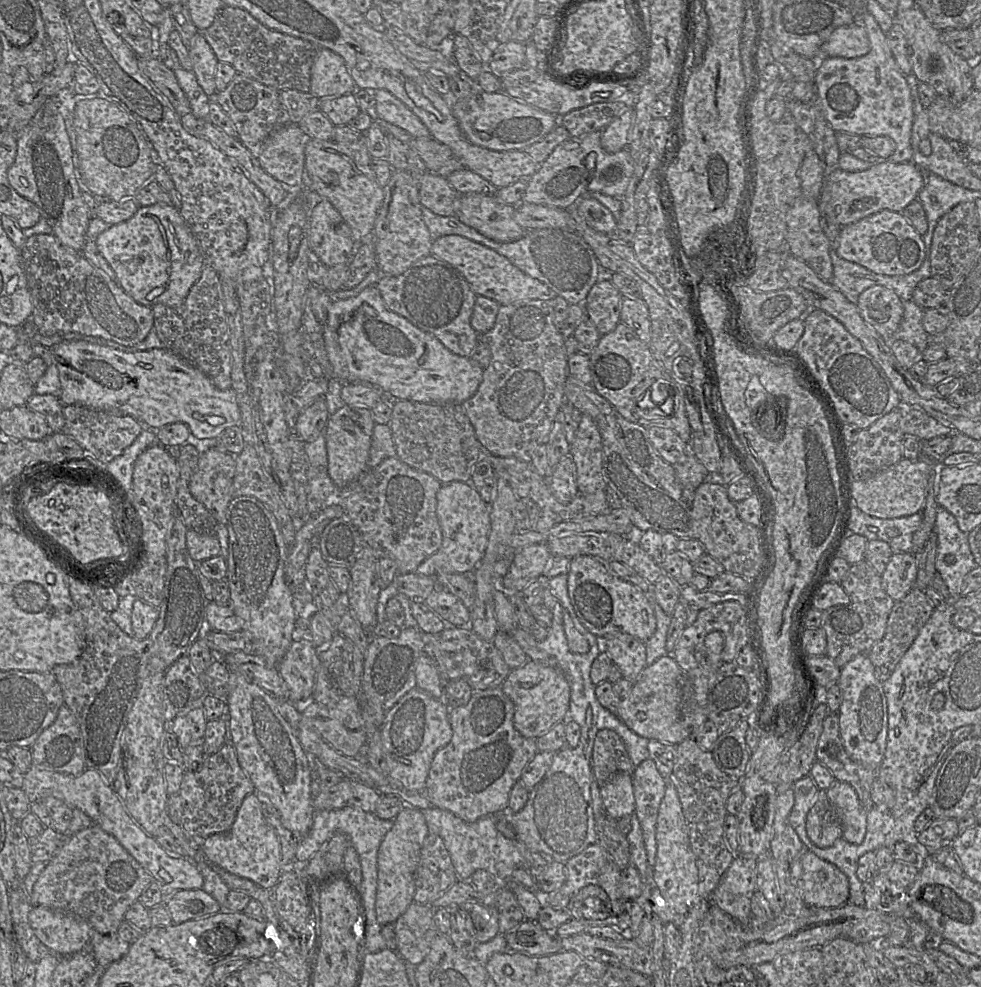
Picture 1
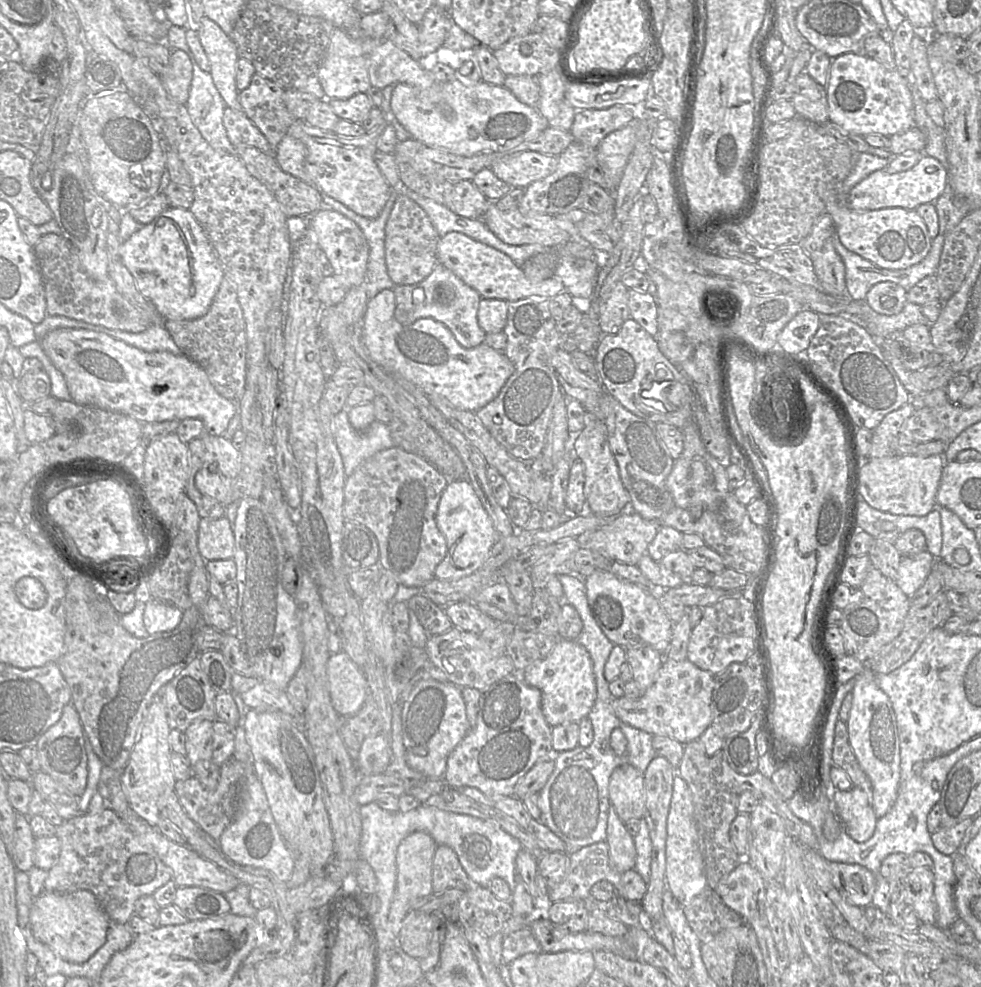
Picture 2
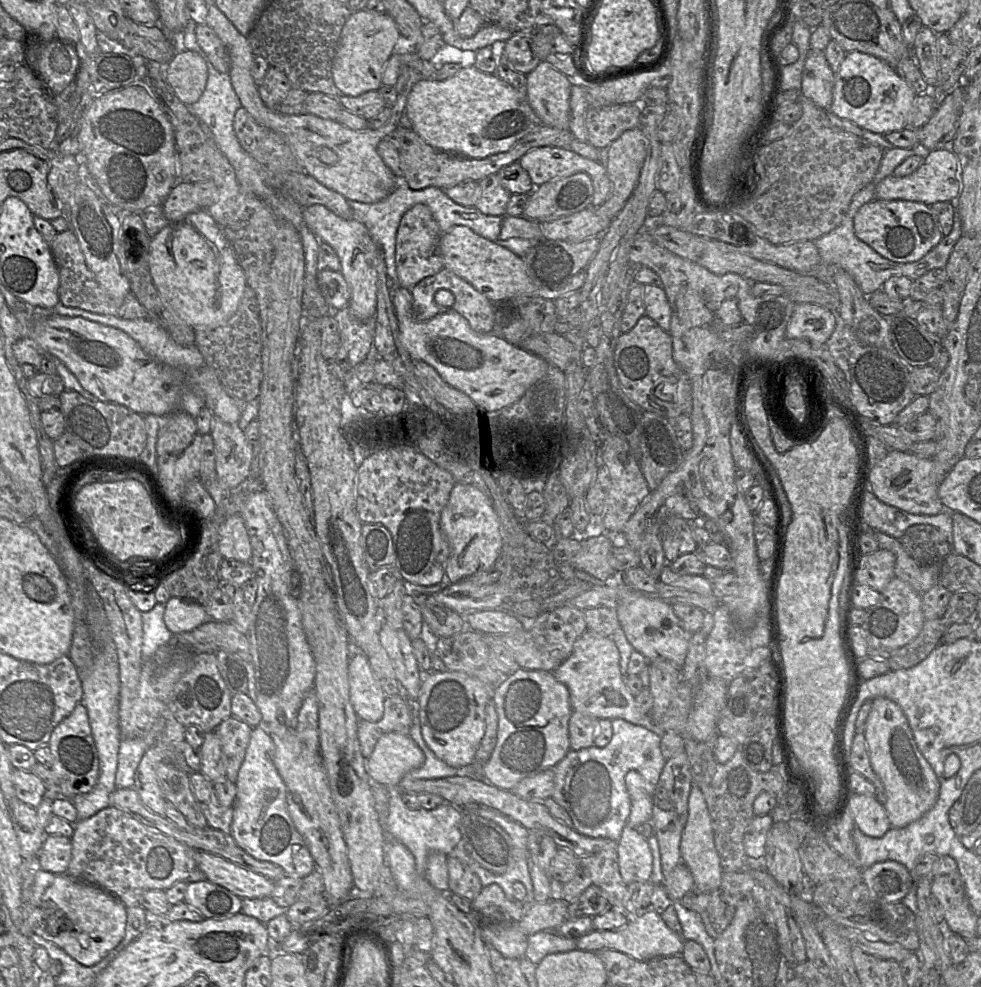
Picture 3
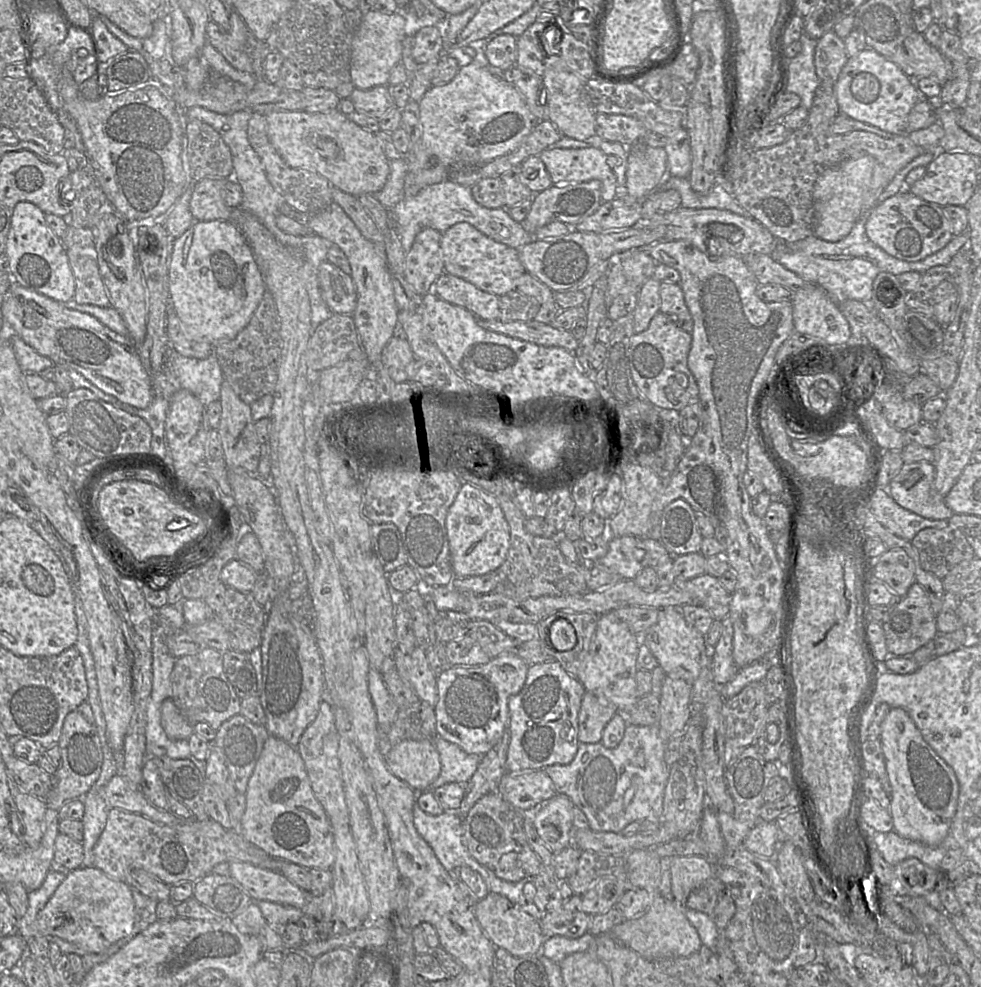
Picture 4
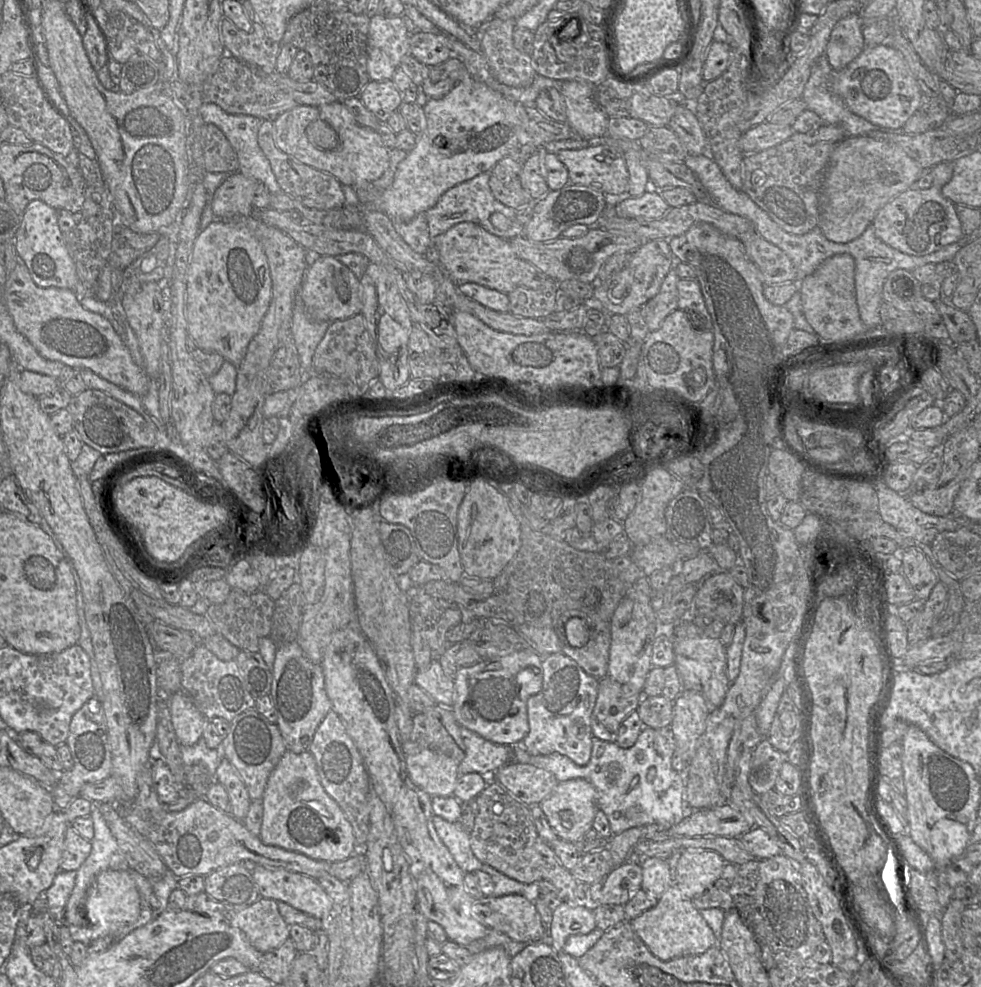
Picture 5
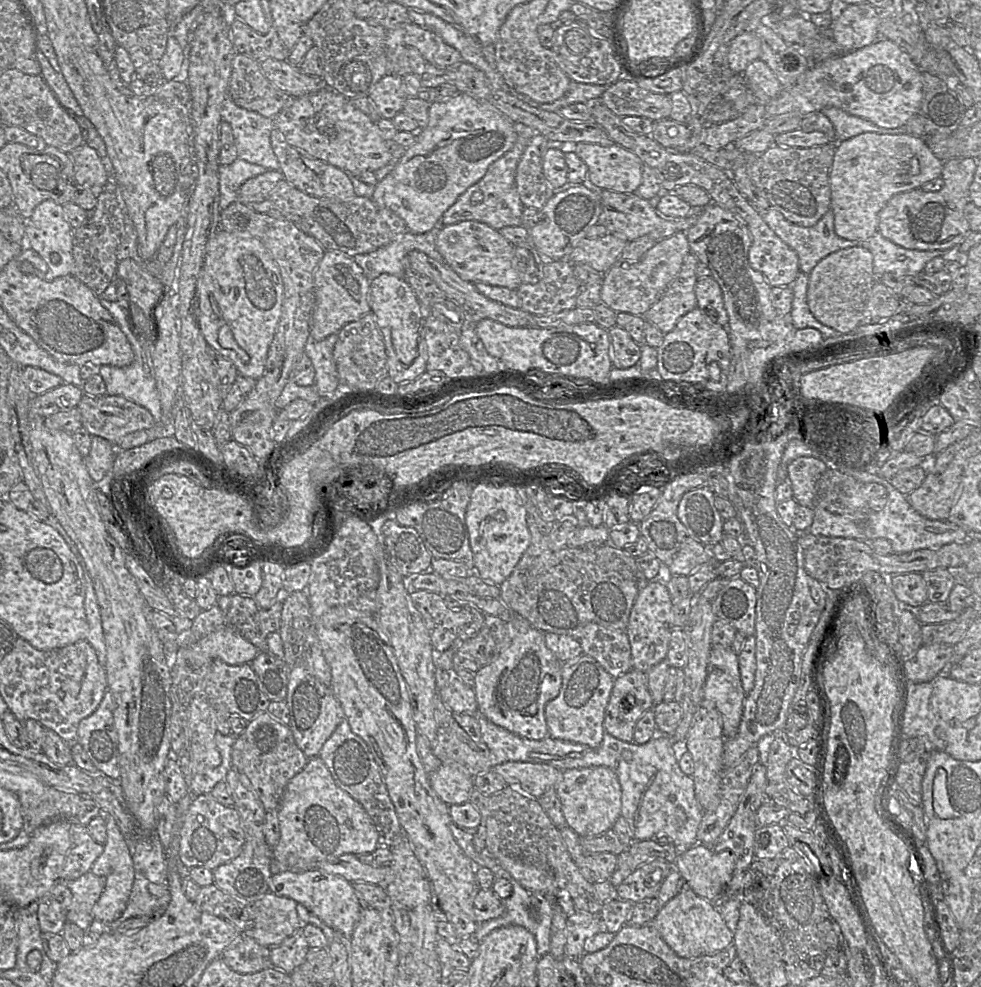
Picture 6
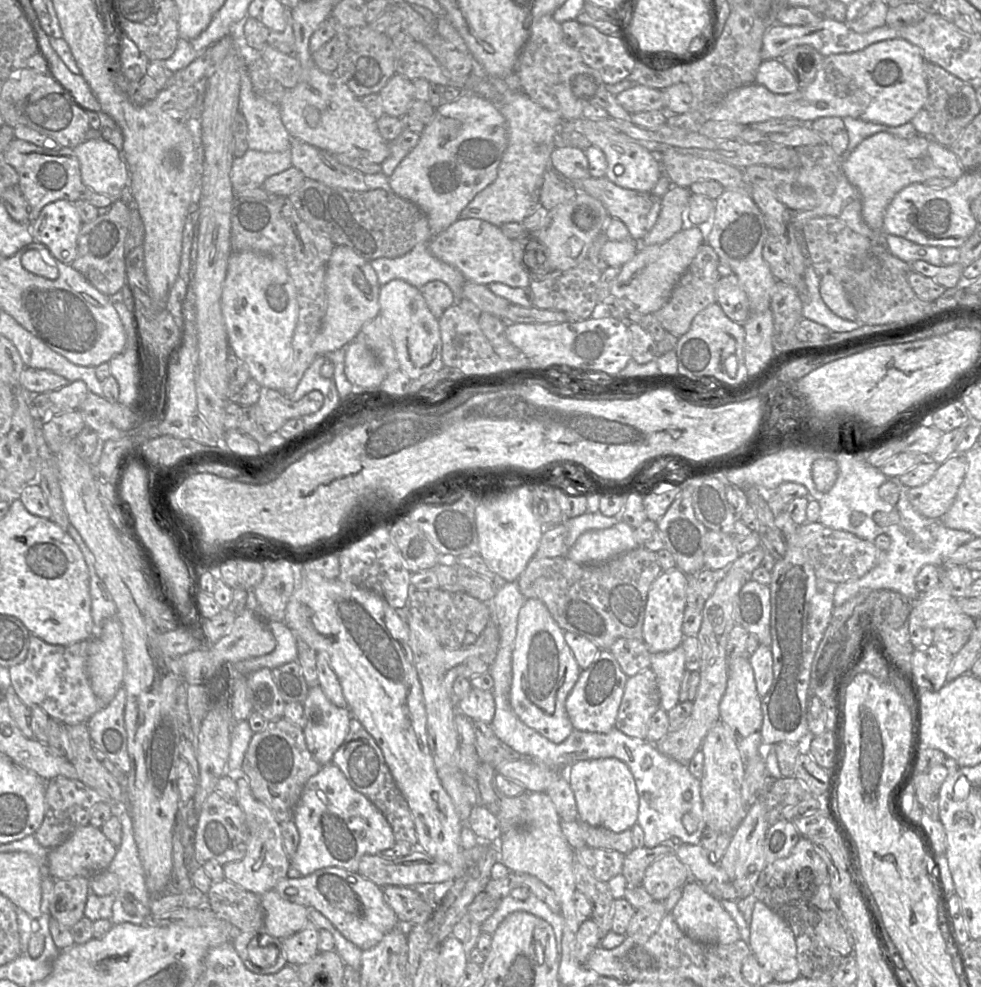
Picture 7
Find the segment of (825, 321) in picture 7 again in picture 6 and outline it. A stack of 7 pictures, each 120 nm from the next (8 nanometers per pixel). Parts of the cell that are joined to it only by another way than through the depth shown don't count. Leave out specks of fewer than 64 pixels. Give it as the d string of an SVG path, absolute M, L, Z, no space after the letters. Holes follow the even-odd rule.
M800 271L792 285L793 302L790 319L795 329L815 328L820 331L825 338L842 335L838 331L819 322L811 313L807 302L808 285L809 274Z

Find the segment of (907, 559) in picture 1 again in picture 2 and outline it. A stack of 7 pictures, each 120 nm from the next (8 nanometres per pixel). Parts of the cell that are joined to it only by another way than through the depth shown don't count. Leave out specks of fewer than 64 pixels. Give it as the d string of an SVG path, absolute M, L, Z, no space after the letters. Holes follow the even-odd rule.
M927 551L902 557L894 582L910 598L924 584L936 560Z

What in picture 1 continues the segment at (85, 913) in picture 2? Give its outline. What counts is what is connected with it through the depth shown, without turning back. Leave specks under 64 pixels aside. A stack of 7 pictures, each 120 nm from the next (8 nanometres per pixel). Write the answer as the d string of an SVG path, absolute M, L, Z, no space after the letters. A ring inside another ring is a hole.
M32 907L29 923L35 936L58 956L81 952L94 938L94 931L86 922L46 907Z

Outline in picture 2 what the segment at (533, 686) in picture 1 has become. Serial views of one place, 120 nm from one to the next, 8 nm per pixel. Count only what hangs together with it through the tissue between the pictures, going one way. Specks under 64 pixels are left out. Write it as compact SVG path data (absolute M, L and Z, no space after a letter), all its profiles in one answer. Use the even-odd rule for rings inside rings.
M559 639L542 660L519 672L525 682L541 691L541 707L546 722L552 728L579 723L588 717L596 700L596 680L588 651L576 640Z

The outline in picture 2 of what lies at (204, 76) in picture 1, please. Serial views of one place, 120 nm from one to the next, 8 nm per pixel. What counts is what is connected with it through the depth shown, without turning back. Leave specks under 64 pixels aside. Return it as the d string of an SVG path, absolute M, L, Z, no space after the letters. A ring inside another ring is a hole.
M206 16L201 18L197 32L210 62L209 73L226 106L243 112L236 87L236 64L240 58L235 43L217 23Z

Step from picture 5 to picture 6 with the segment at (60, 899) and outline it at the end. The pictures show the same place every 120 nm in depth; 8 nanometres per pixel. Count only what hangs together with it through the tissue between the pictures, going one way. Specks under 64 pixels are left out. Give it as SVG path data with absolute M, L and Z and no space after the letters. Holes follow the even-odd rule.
M87 872L77 879L65 882L72 893L67 911L67 922L74 923L83 931L95 920L92 909L104 890L104 879Z

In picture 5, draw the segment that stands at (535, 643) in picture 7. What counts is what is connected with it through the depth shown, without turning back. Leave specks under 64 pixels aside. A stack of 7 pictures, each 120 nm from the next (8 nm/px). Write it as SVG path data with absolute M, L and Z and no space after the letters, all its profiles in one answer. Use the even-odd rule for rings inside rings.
M513 652L496 659L460 667L453 677L455 693L450 707L457 723L496 744L519 744L529 732L527 701L543 684L543 657L533 652Z

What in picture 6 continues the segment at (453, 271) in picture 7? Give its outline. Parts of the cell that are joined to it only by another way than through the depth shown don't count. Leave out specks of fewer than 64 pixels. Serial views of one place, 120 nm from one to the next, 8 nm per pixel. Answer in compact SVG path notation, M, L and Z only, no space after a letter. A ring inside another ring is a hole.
M439 224L423 234L408 231L389 244L371 253L356 255L353 259L370 282L383 273L404 278L406 270L410 268L408 255L411 251L421 251L433 259L443 260L436 247L442 227Z

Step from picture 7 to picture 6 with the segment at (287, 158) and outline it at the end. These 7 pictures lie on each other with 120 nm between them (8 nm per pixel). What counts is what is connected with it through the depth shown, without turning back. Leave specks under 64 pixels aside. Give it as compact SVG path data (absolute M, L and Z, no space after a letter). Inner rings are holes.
M237 158L228 165L219 166L219 208L226 209L229 204L238 200L241 185L250 178L268 170L260 165Z

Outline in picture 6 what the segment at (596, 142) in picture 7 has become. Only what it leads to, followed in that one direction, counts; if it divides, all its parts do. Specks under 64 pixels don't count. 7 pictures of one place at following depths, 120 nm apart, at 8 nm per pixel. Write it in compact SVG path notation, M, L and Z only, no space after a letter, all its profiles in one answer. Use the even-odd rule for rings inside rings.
M579 143L575 153L587 165L586 182L597 190L612 190L619 193L635 193L642 182L643 162L633 152L613 144L602 146L594 143Z

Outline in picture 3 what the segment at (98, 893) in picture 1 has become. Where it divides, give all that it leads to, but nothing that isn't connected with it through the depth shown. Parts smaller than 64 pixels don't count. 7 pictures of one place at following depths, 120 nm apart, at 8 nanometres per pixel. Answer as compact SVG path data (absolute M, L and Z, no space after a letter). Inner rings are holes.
M111 805L100 810L90 818L77 821L74 824L74 832L70 840L72 844L72 853L71 853L71 859L66 874L75 880L98 886L104 889L105 891L113 894L125 905L126 908L141 905L141 897L148 890L152 890L152 889L167 890L177 882L188 881L192 873L197 869L196 861L194 859L194 853L203 852L203 851L196 851L186 846L185 844L177 841L173 837L165 835L158 829L151 828L149 826L140 823L139 821L137 821L136 819L128 815L126 812L118 808L115 808Z

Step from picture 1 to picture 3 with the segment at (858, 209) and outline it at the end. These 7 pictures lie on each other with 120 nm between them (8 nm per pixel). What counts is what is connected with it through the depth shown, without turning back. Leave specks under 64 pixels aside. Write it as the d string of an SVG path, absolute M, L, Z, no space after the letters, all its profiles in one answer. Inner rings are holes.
M938 149L931 151L924 163L912 174L905 177L887 176L875 185L874 200L907 200L932 205L937 202L952 202L961 191L961 166L955 153L950 149Z

